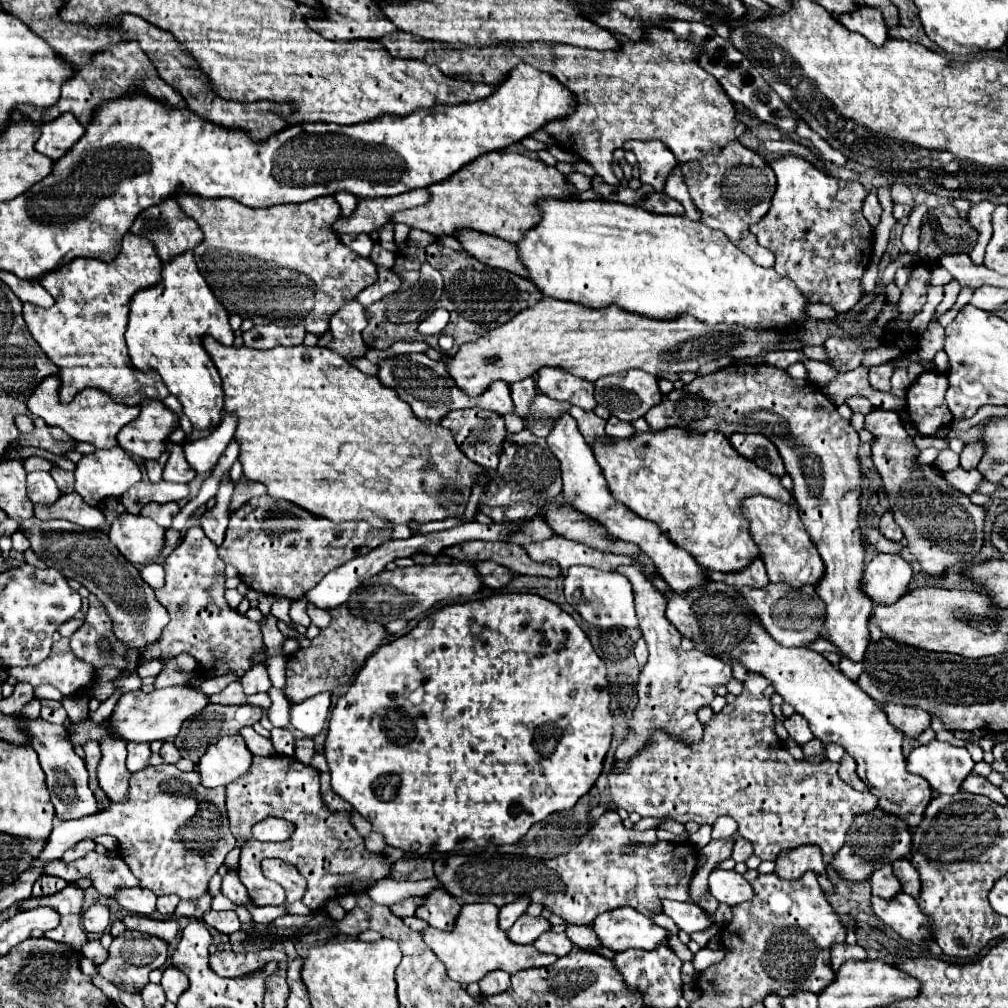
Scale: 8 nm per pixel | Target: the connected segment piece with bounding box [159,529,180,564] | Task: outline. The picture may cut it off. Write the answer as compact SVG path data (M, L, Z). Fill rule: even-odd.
M168 529L168 531L166 531L166 535L164 535L164 548L161 557L159 557L163 560L163 564L166 557L168 557L168 555L174 550L174 547L176 547L178 539L180 539L180 533L178 533L178 531L174 531L174 529Z

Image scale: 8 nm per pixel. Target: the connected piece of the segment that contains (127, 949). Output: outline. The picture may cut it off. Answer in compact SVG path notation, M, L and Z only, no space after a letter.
M124 931L120 937L116 937L108 949L106 963L98 965L98 975L108 979L112 985L116 985L120 991L126 993L140 993L144 985L148 983L148 975L152 969L160 969L167 960L168 944L156 937L140 935L138 931Z

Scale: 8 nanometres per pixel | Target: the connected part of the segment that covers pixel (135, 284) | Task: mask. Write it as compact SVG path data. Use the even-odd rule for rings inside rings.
M126 233L122 249L114 261L106 263L78 257L40 279L40 285L54 297L56 303L50 309L24 303L22 315L36 343L58 367L58 397L62 403L68 403L86 387L102 389L114 401L124 405L136 405L144 399L164 399L168 395L168 389L162 385L158 375L132 371L124 343L130 297L138 289L156 285L160 281L160 269L162 263L152 243L140 235Z

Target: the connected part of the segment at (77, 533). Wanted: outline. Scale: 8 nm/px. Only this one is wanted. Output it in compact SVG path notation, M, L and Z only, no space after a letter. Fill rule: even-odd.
M36 517L22 521L18 529L26 533L32 543L32 551L48 567L60 569L60 573L68 579L78 579L104 603L104 607L108 607L116 637L120 637L130 647L128 661L130 671L134 671L136 651L144 647L144 643L156 641L162 627L168 623L168 613L164 611L164 607L160 607L160 603L156 603L154 589L142 581L138 567L128 563L128 559L124 559L120 551L116 551L116 547L108 541L108 535L102 531L82 529L70 521L40 521Z

